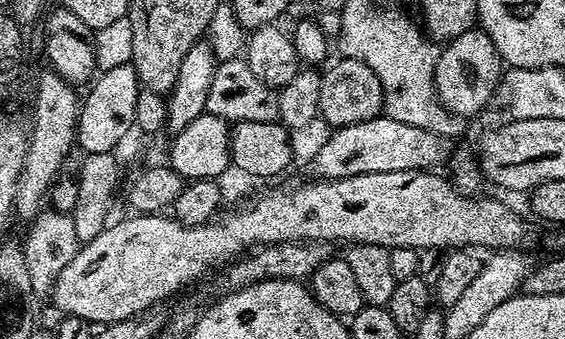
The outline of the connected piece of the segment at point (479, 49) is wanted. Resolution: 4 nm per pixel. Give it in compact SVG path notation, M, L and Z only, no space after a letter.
M473 28L462 32L441 49L435 76L435 99L443 109L460 119L469 120L484 110L484 105L501 89L502 59L494 40L485 30Z

